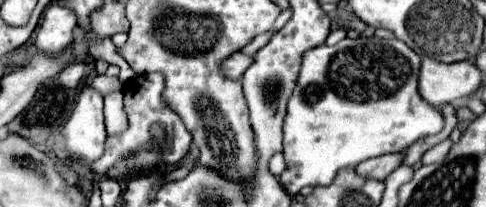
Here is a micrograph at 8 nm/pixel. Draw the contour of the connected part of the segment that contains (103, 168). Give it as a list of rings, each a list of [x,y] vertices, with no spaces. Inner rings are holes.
[[[160,73],[138,75],[138,77],[130,79],[124,85],[124,109],[128,113],[130,127],[122,135],[106,139],[104,155],[96,163],[92,163],[94,173],[104,175],[104,177],[112,177],[112,179],[120,179],[124,175],[136,175],[140,171],[148,171],[148,167],[152,169],[152,167],[162,165],[162,163],[164,165],[166,163],[168,165],[176,165],[176,163],[180,163],[184,159],[184,155],[190,149],[192,135],[184,127],[182,119],[164,103],[162,91],[164,91],[164,77]],[[154,123],[160,123],[168,131],[168,141],[166,141],[166,145],[162,149],[156,149],[154,143],[152,143],[150,127]]]

